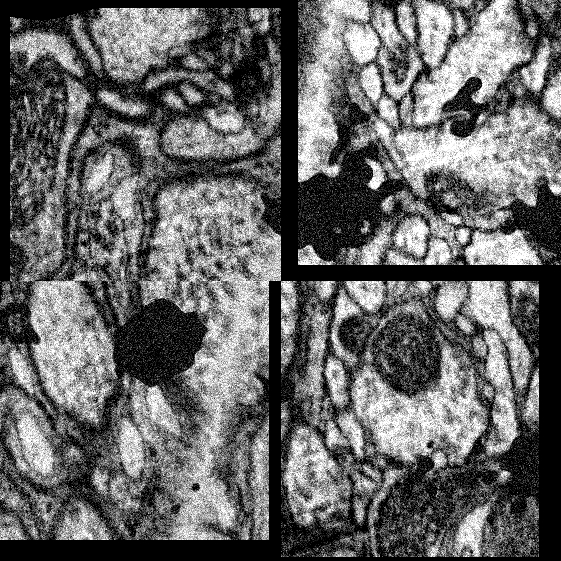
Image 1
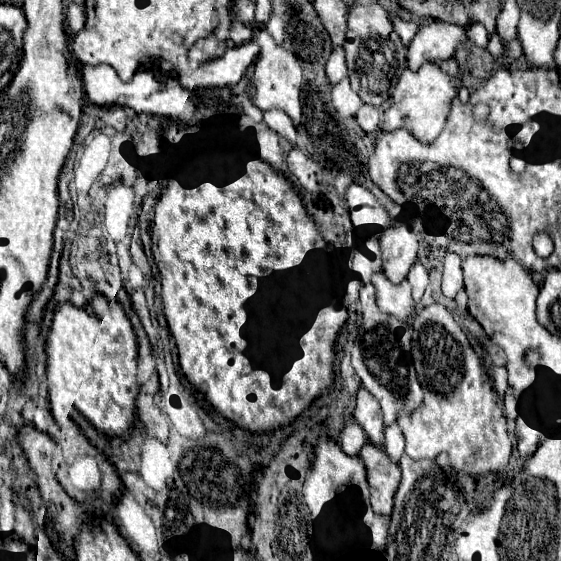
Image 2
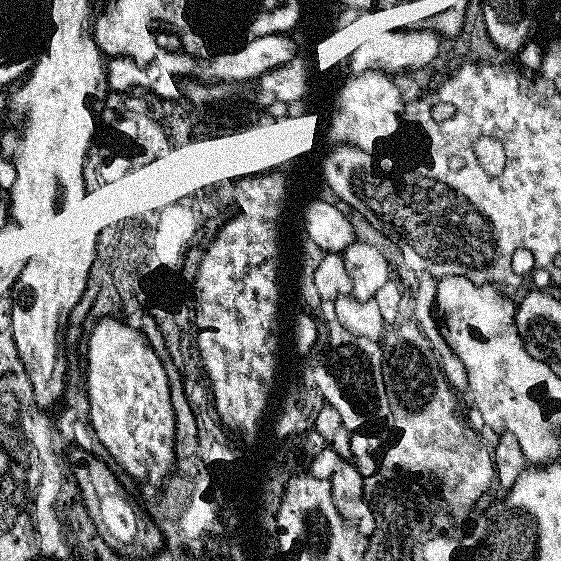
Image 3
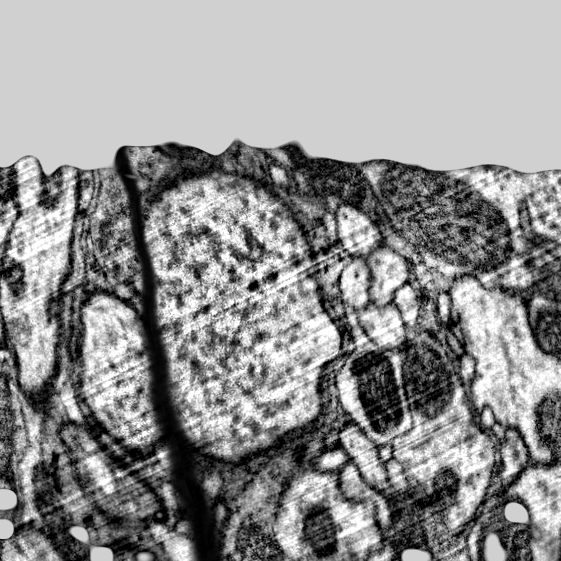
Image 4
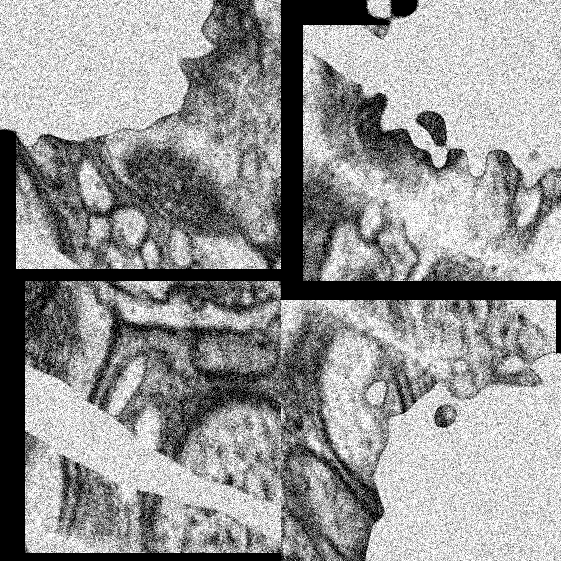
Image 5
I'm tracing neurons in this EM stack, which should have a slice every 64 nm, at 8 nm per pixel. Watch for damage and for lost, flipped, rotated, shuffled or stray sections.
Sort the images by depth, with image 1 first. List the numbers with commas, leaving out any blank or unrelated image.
1, 5, 2, 3, 4

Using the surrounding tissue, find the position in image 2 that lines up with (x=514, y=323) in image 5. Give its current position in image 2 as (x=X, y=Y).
(x=269, y=259)

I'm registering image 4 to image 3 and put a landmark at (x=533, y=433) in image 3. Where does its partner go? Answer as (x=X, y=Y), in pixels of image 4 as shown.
(x=538, y=424)

